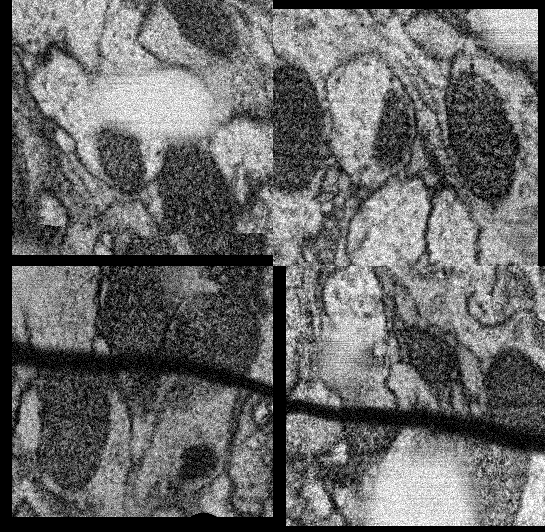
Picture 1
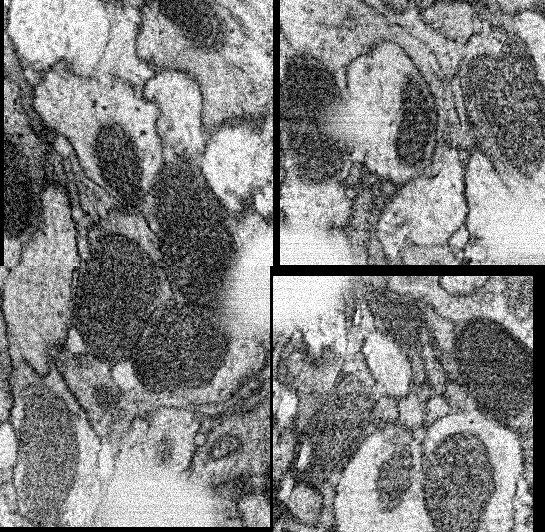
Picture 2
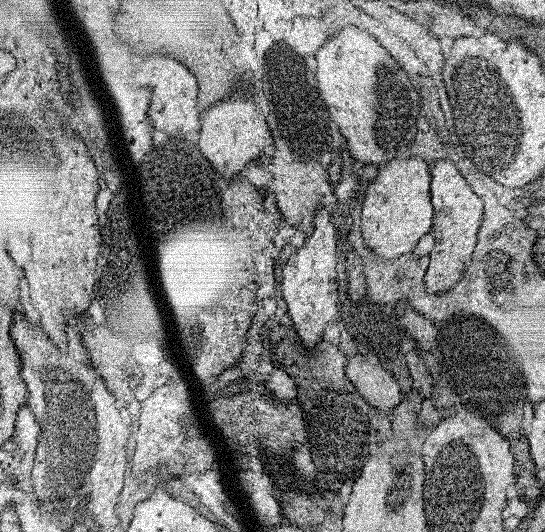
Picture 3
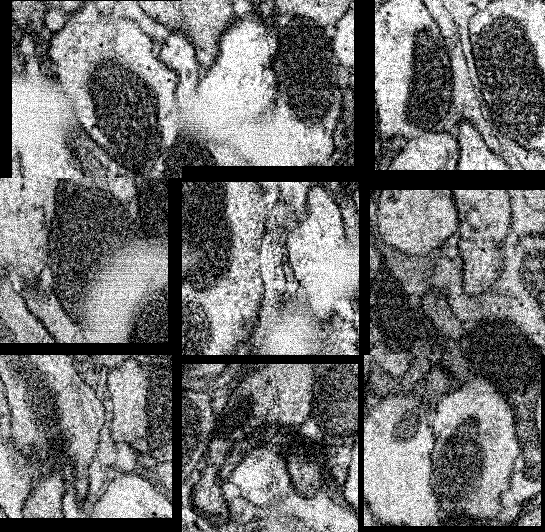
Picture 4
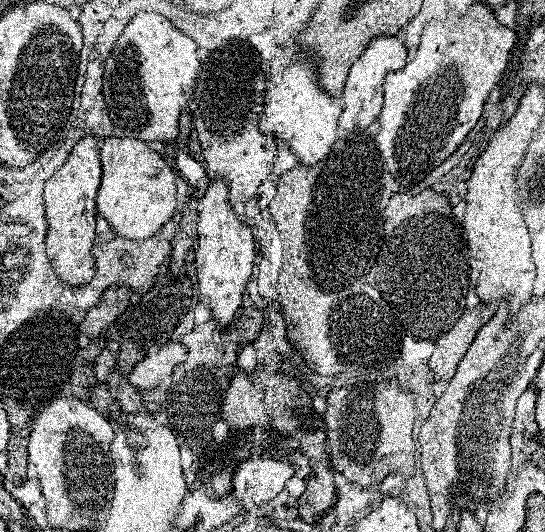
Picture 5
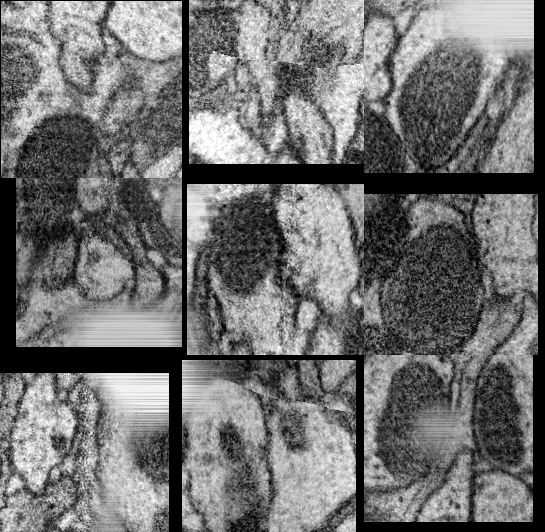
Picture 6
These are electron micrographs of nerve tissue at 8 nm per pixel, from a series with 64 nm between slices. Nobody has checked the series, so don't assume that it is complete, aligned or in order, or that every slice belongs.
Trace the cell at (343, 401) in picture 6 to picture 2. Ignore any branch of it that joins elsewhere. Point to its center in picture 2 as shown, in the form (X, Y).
(381, 509)

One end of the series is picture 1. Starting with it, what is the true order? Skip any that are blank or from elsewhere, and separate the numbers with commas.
1, 2, 3, 5, 4, 6

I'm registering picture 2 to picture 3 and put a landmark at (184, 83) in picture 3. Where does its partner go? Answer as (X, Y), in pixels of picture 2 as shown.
(189, 87)

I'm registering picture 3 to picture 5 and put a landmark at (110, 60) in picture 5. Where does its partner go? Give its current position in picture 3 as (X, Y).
(406, 75)

